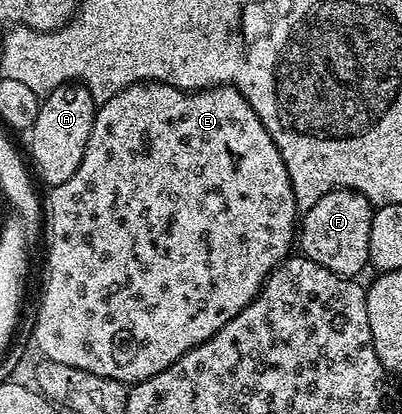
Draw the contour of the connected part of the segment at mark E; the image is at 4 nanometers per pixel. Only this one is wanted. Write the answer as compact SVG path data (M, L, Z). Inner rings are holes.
M137 82L133 86L123 88L123 92L111 96L111 100L98 105L95 124L91 128L91 136L87 140L87 148L83 152L83 164L79 164L79 168L75 168L71 180L63 180L63 184L52 187L48 193L49 195L44 195L43 198L45 246L49 249L45 254L45 291L41 294L41 307L37 310L37 323L33 326L33 342L37 345L42 359L50 358L55 360L55 364L71 364L71 368L83 368L83 372L95 372L95 376L107 376L111 380L119 380L126 384L136 384L163 372L168 366L175 364L175 360L179 360L179 356L183 356L191 348L211 340L211 336L215 336L215 332L219 332L219 328L223 328L223 324L227 324L227 320L235 320L235 316L239 316L239 312L243 312L243 308L247 308L247 304L251 304L251 300L257 298L258 292L261 291L262 286L269 278L269 273L290 257L292 250L289 249L292 246L294 249L295 229L299 222L297 201L293 185L287 176L287 166L283 164L283 156L279 156L279 150L275 148L275 142L271 140L267 128L263 128L259 116L255 116L255 108L251 108L251 104L247 104L247 100L234 86L210 86L208 90L180 90L171 84L162 82Z

